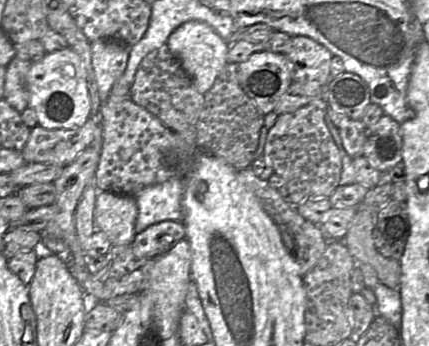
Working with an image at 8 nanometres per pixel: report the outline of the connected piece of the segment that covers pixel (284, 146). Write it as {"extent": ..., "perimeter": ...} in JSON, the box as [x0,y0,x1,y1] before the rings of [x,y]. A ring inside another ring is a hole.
{"extent":[264,99,342,207],"perimeter":[[[319,99],[294,112],[281,114],[266,138],[264,157],[275,174],[285,181],[288,201],[296,207],[308,199],[329,198],[340,185],[342,162],[325,123],[328,107],[325,99]]]}

